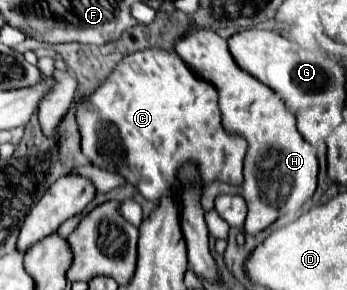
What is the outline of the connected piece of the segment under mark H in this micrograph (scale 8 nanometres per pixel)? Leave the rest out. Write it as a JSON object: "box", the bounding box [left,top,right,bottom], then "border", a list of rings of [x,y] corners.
{"box":[175,30,317,234],"border":[[[191,30],[183,40],[175,44],[177,54],[191,64],[209,84],[217,88],[219,110],[223,128],[229,134],[247,140],[245,156],[245,182],[241,186],[227,186],[223,182],[209,182],[203,186],[201,206],[203,210],[213,208],[213,200],[219,194],[237,194],[247,202],[247,224],[245,232],[257,234],[271,226],[277,218],[289,210],[299,210],[317,188],[317,152],[301,138],[295,126],[295,114],[283,104],[283,100],[255,76],[239,70],[233,60],[227,40],[219,38],[213,30]]]}

